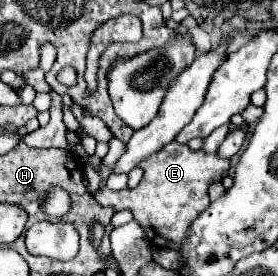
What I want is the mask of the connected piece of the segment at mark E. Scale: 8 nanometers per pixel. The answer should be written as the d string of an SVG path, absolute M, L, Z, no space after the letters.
M113 138L108 143L108 154L102 160L100 174L102 177L101 187L93 196L97 200L97 204L101 206L109 206L115 212L119 210L129 210L135 218L135 222L139 222L139 226L149 234L149 238L161 236L173 244L165 244L169 248L179 248L189 224L197 218L197 214L201 210L207 208L209 204L209 194L207 194L207 186L211 182L219 182L227 170L229 170L229 160L217 158L217 154L203 154L203 152L193 152L187 146L179 146L177 142L169 142L167 146L163 146L159 152L155 152L153 156L145 158L139 166L143 168L143 180L139 182L139 186L135 188L123 188L123 190L109 190L106 180L111 174L114 162L125 151L125 143L118 138Z

